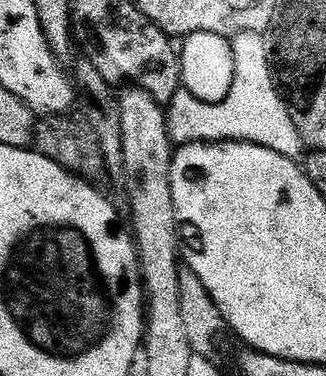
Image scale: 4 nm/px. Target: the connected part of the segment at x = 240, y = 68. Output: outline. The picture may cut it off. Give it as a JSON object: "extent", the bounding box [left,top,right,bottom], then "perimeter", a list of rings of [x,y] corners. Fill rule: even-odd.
{"extent":[167,31,302,159],"perimeter":[[[248,31],[232,40],[235,57],[235,77],[231,93],[221,103],[204,103],[182,89],[167,105],[169,136],[174,144],[187,143],[254,143],[271,149],[288,159],[302,154],[299,129],[295,129],[293,113],[273,79],[269,67],[266,40],[256,31]],[[301,151],[301,152],[300,152]]]}

